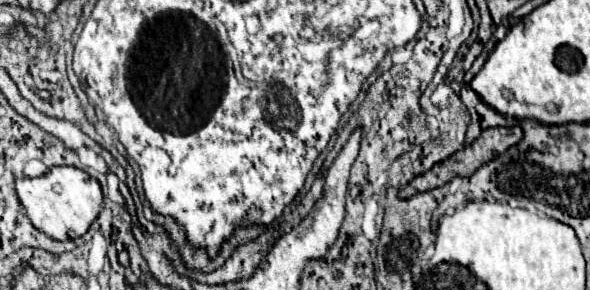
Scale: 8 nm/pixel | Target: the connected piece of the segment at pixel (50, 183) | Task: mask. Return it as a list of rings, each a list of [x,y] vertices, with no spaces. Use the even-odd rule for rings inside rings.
[[[74,166],[50,168],[50,172],[40,178],[18,178],[16,192],[32,224],[54,240],[68,240],[68,236],[74,240],[84,236],[104,204],[100,182]]]

